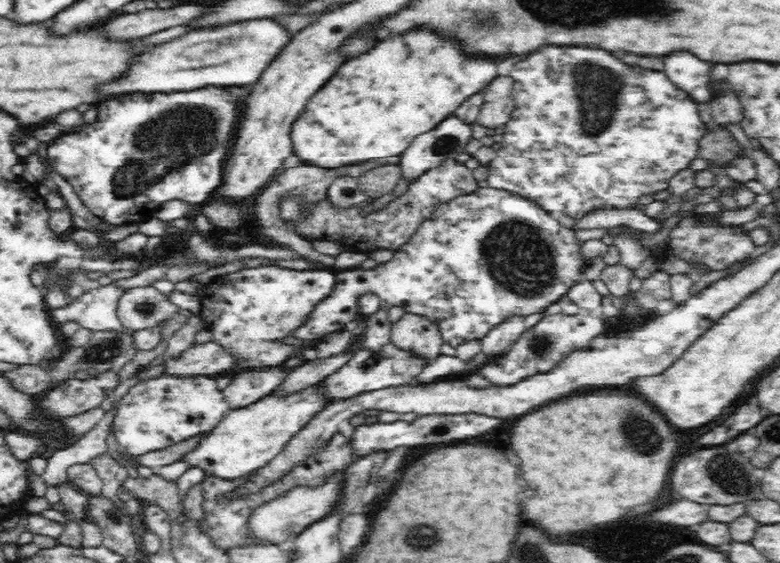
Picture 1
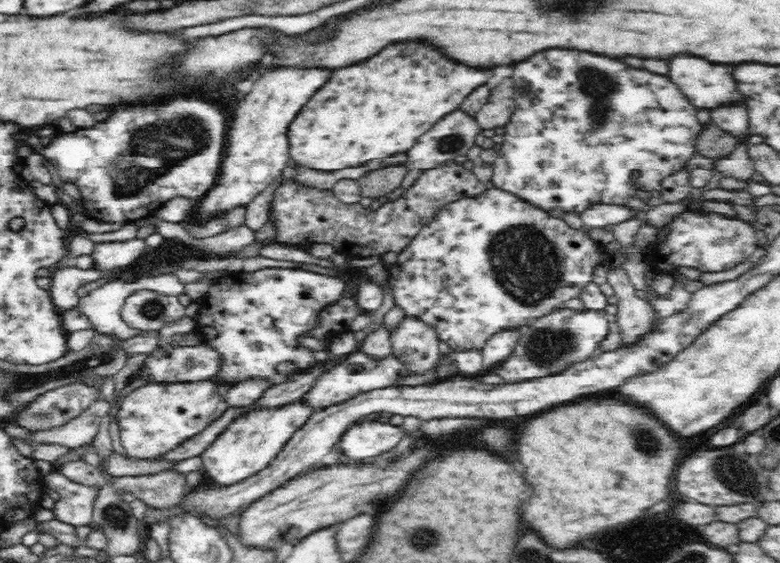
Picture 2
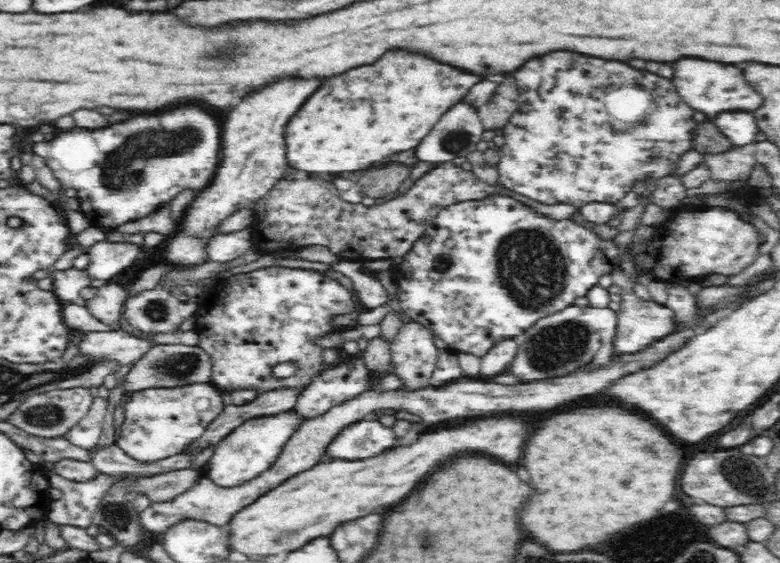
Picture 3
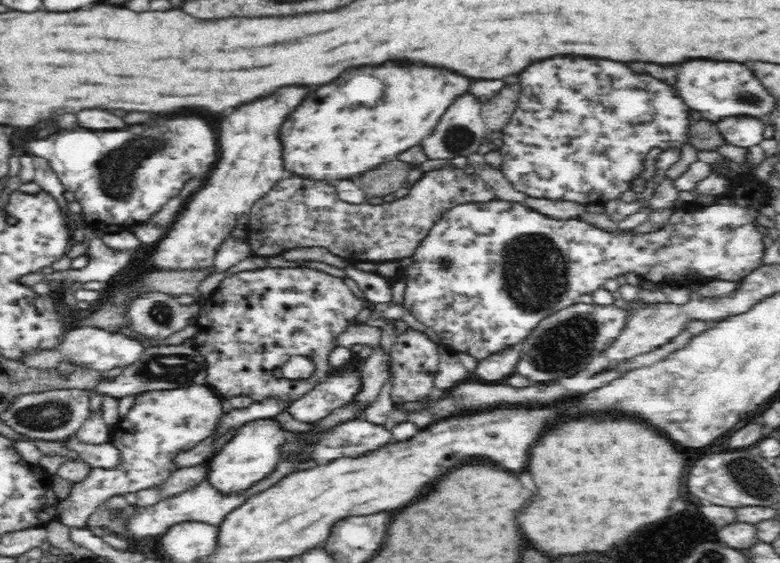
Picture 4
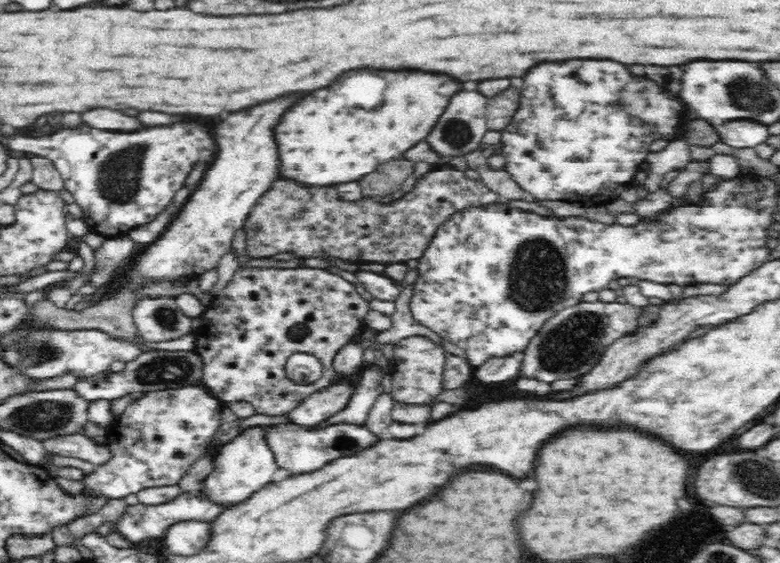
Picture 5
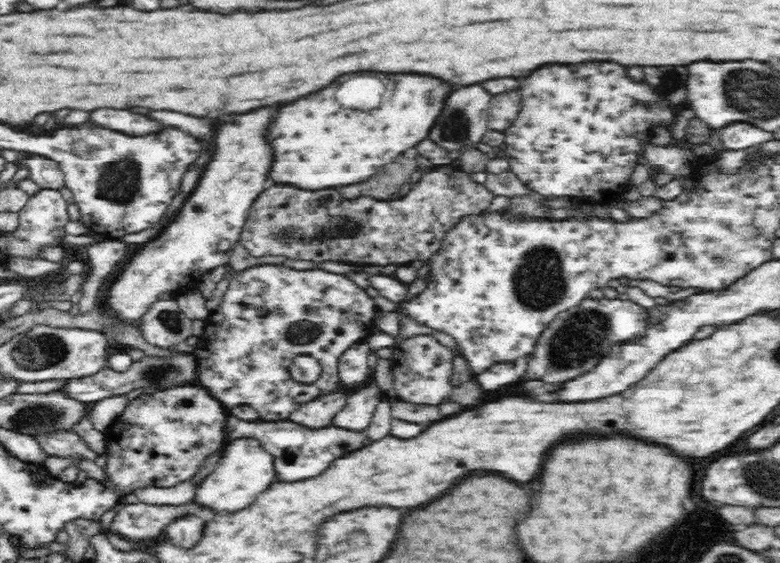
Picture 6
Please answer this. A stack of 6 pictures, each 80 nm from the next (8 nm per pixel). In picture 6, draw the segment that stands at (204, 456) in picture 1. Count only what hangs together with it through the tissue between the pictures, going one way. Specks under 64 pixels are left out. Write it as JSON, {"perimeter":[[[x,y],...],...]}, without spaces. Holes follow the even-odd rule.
{"perimeter":[[[238,438],[229,441],[224,446],[222,460],[218,462],[216,470],[199,482],[194,495],[194,503],[202,508],[208,508],[208,510],[203,510],[206,515],[239,513],[240,510],[252,506],[260,494],[278,481],[272,455],[266,453],[264,447],[255,438]]]}

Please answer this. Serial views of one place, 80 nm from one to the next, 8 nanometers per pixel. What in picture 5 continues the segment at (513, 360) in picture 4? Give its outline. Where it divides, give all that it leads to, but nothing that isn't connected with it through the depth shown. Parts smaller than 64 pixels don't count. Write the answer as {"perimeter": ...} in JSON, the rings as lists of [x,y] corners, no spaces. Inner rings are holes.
{"perimeter":[[[516,354],[516,358],[490,358],[484,366],[474,370],[474,382],[480,380],[484,386],[512,382],[520,376],[522,360],[522,354]]]}

